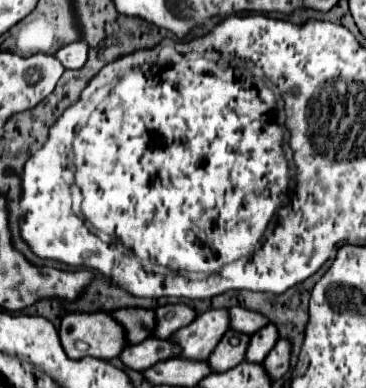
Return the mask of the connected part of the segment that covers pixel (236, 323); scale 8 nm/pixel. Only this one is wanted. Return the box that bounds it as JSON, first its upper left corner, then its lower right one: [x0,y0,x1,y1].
[231,307,269,335]

